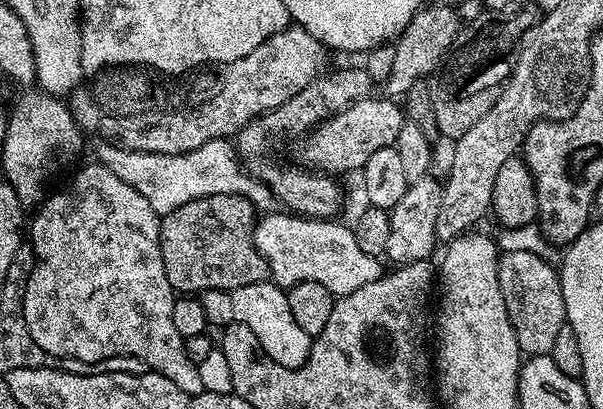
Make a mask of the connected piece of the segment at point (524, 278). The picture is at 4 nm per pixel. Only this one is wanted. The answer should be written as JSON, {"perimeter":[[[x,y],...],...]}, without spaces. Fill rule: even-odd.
{"perimeter":[[[509,251],[498,258],[499,289],[507,305],[515,337],[519,341],[522,356],[548,355],[559,329],[567,326],[561,277],[556,266],[553,267],[541,255],[533,251]]]}

